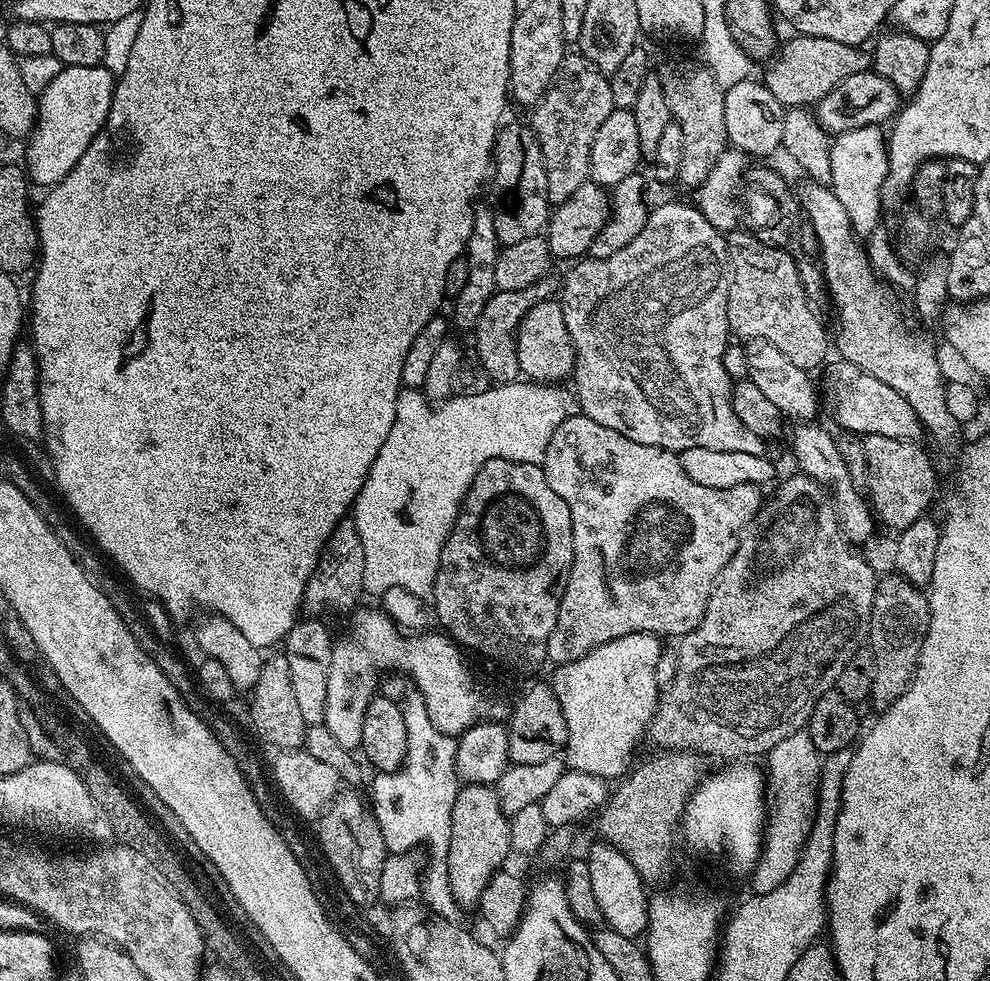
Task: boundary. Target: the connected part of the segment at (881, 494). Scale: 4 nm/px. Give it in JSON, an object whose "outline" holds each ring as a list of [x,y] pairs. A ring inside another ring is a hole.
{"outline":[[[865,436],[863,442],[868,467],[866,492],[875,519],[883,527],[885,524],[888,528],[901,530],[924,518],[936,496],[936,472],[927,454],[916,445],[917,441],[904,440],[901,436]]]}

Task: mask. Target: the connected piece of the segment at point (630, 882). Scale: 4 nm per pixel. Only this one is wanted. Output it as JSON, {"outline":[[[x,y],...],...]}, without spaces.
{"outline":[[[596,842],[586,853],[586,859],[590,866],[590,882],[598,902],[598,910],[603,914],[605,925],[626,937],[641,937],[647,931],[650,896],[649,893],[644,893],[645,882],[638,870],[634,870],[630,858],[626,858],[626,854],[619,852],[612,844]]]}

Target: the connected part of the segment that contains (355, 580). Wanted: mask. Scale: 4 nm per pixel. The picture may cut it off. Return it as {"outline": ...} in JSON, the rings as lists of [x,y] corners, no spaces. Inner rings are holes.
{"outline":[[[345,518],[337,524],[334,534],[330,534],[328,545],[324,547],[324,554],[320,557],[314,574],[310,574],[310,582],[304,591],[303,611],[309,617],[320,618],[325,615],[323,612],[327,608],[332,612],[344,612],[352,607],[355,609],[361,603],[360,596],[365,595],[362,582],[364,567],[366,558],[362,554],[362,538],[358,538],[356,521]]]}

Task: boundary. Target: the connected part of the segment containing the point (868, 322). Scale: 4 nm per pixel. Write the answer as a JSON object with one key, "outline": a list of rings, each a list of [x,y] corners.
{"outline":[[[812,181],[804,184],[798,192],[798,199],[805,219],[807,223],[809,220],[816,235],[823,283],[836,307],[834,348],[840,351],[837,352],[839,359],[854,362],[854,366],[866,370],[866,374],[874,374],[874,378],[886,382],[892,390],[898,390],[898,394],[902,394],[902,398],[910,404],[910,410],[914,410],[923,431],[932,435],[933,442],[944,448],[954,447],[956,435],[962,432],[962,428],[946,407],[946,375],[940,369],[940,360],[936,357],[931,338],[900,321],[895,294],[885,288],[882,281],[876,280],[880,278],[868,260],[865,245],[852,229],[850,214],[846,214],[831,187]]]}

